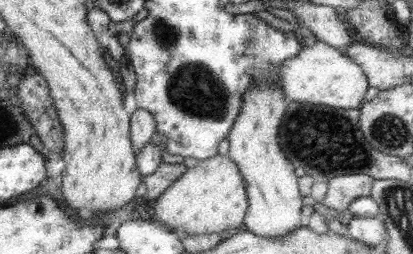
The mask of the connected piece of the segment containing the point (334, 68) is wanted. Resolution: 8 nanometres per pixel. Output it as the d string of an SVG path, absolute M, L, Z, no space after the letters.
M316 41L279 68L281 84L287 101L322 104L334 108L359 109L370 81L357 61L331 45Z

